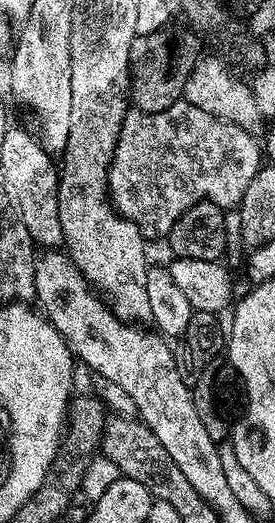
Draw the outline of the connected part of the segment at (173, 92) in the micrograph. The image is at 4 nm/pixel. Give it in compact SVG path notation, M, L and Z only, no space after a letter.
M159 30L139 34L130 43L130 100L137 111L168 110L168 106L183 99L186 79L200 59L199 37L193 31L183 31L183 36L178 36L175 40L168 33L169 31Z

